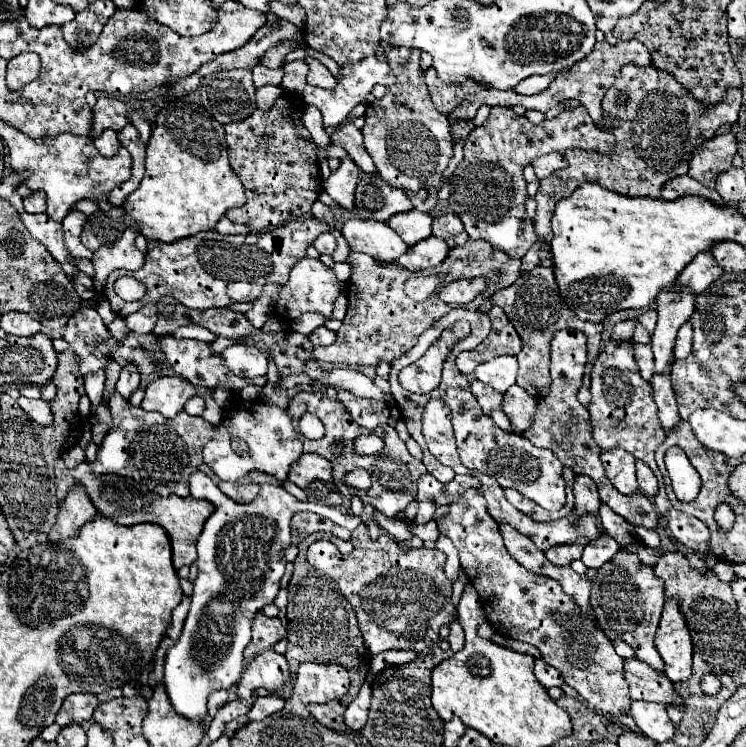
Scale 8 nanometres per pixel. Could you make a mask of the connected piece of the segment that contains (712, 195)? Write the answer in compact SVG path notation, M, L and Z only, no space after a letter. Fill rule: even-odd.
M678 176L674 180L670 180L664 188L662 188L662 198L664 200L678 200L682 194L692 194L692 196L702 196L718 206L724 206L726 202L718 196L716 190L704 188L698 180L690 178L690 176Z

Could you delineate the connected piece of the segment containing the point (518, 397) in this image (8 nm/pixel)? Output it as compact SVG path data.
M512 386L508 388L508 392L504 394L504 400L502 400L502 410L504 414L508 416L510 424L512 424L512 434L516 432L524 432L530 422L532 422L532 414L536 410L536 398L530 396L528 392L524 392L520 386Z

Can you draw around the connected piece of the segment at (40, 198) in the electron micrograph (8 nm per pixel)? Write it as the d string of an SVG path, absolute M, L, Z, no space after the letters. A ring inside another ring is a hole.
M34 192L32 196L24 198L24 210L30 212L30 214L46 212L46 194L44 192Z

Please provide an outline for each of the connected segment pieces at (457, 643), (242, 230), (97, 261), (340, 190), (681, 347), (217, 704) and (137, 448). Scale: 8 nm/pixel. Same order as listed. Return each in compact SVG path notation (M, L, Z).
M454 620L454 624L450 624L450 636L446 640L448 640L452 652L458 652L464 648L464 630L462 630L460 622Z
M226 216L220 218L220 222L216 224L216 230L218 230L220 234L246 234L246 232L250 232L250 228L242 226L242 224L234 224L234 222L230 222Z
M126 230L124 236L114 242L112 246L102 246L100 250L94 252L92 262L96 268L96 278L94 278L94 288L98 292L104 290L106 284L106 276L116 270L116 268L124 268L124 270L138 270L144 264L144 254L134 246L134 238L136 238L136 230Z
M346 158L342 160L340 168L336 172L330 174L330 178L324 182L324 192L332 196L332 200L344 208L344 210L352 210L354 208L354 190L356 184L360 180L360 170L358 166Z
M686 322L680 330L678 330L678 336L676 336L676 342L674 342L674 358L686 358L692 350L692 326L690 322Z
M224 689L214 691L208 698L209 715L214 717L220 707L228 701L228 692Z
M112 392L108 406L114 426L100 444L96 460L90 462L92 472L134 478L160 496L188 496L188 478L202 464L202 448L212 438L214 426L202 418L188 416L186 412L180 412L174 420L168 420L158 412L146 412L132 406L118 392Z

